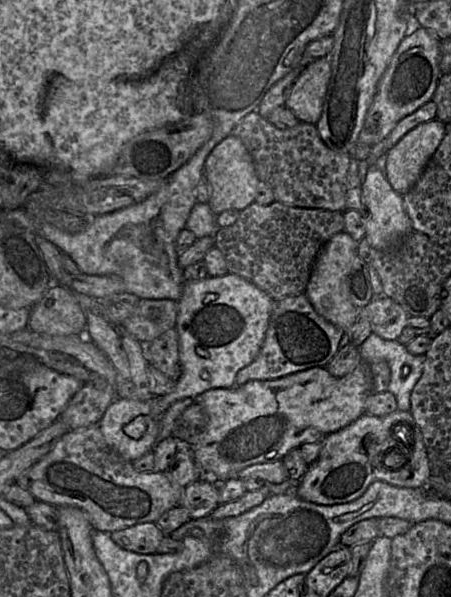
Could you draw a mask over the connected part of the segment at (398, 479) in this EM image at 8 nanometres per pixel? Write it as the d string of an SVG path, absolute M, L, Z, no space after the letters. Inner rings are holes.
M396 411L382 417L367 413L348 426L327 435L314 463L295 487L302 500L320 505L348 503L362 496L376 481L403 488L429 488L432 476L423 435L410 411ZM402 449L407 461L397 469L385 465L387 451Z

